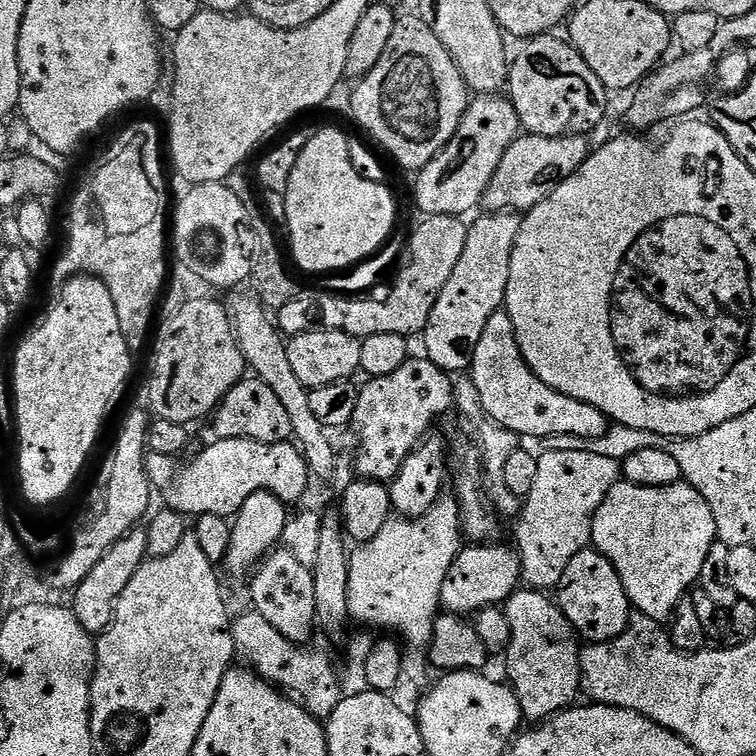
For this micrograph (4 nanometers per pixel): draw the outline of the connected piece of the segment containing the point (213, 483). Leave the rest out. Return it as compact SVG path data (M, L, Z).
M224 439L212 442L194 460L182 465L176 470L177 459L170 455L154 454L148 452L144 458L146 462L147 478L153 489L160 495L165 507L182 513L186 518L205 516L206 514L217 515L231 519L243 508L246 500L256 491L266 490L277 496L280 501L288 506L300 501L307 488L310 473L308 464L305 462L303 453L297 445L284 441L276 444L264 444L254 442L252 439Z

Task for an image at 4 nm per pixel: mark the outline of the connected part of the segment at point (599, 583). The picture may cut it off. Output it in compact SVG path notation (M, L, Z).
M591 546L574 554L570 566L566 566L562 574L562 582L555 589L554 596L577 637L588 644L604 644L607 640L618 638L618 634L628 629L628 621L634 615L632 603L628 601L628 595L622 586L622 578L618 578L618 570L614 570L612 563Z

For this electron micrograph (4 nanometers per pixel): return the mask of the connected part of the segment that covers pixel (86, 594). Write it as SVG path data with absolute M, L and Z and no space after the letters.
M144 530L129 532L114 546L110 546L110 550L106 550L102 562L98 562L98 566L94 566L94 570L90 570L90 574L86 574L86 578L82 578L82 582L74 589L73 596L76 597L70 601L72 613L76 615L78 622L82 622L85 630L93 634L103 634L110 627L122 590L130 586L130 580L134 578L135 572L148 559L146 531Z

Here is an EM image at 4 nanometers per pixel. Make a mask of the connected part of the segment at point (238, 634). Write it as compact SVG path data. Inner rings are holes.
M247 610L232 620L232 636L236 639L239 659L253 672L275 684L277 688L302 699L305 708L317 718L327 718L342 699L340 678L333 662L322 652L308 652L309 649L290 642L262 614ZM244 659L244 660L243 660Z

